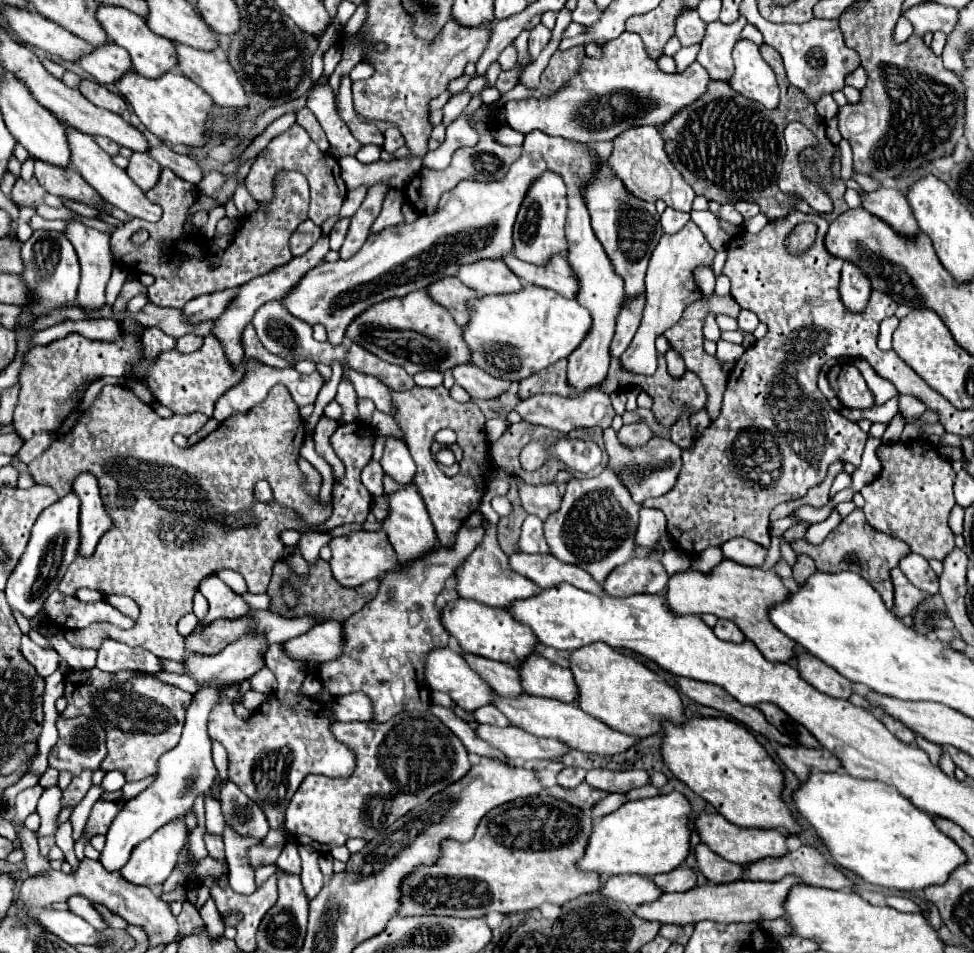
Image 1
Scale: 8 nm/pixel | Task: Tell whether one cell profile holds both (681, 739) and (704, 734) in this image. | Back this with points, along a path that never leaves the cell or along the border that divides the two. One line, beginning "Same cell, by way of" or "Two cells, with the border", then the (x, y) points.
Same cell, by way of (692, 738)

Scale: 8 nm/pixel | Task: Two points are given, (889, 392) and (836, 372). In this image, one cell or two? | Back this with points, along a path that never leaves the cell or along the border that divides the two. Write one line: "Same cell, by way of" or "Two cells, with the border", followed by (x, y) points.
Two cells, with the border (853, 360), (871, 389), (875, 399), (874, 405)

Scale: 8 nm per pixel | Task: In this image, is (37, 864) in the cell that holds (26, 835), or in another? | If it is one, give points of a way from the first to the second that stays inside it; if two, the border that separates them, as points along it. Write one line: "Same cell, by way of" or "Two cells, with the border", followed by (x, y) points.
Same cell, by way of (32, 850)

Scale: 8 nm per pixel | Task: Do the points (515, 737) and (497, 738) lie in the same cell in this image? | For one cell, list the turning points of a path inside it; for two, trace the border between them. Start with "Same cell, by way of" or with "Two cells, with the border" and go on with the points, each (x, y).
Same cell, by way of (506, 737)

